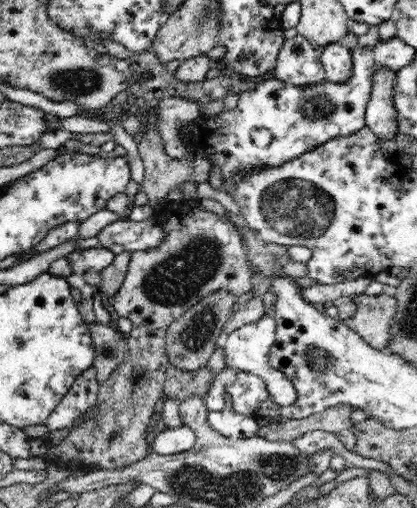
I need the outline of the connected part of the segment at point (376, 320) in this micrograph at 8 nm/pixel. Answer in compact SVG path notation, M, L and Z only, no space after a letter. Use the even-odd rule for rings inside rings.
M385 292L380 294L359 294L352 297L357 305L354 315L344 324L358 333L373 349L384 351L390 335L389 328L394 319L398 303L396 296Z

